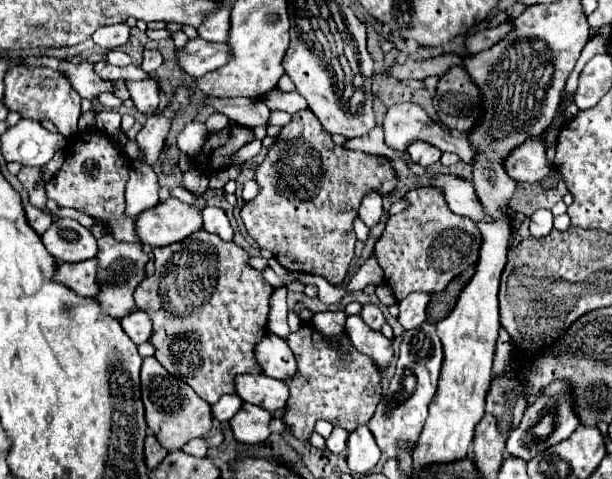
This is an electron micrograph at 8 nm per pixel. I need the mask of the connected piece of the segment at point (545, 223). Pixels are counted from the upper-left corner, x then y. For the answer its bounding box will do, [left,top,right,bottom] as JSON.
[529,209,553,237]

